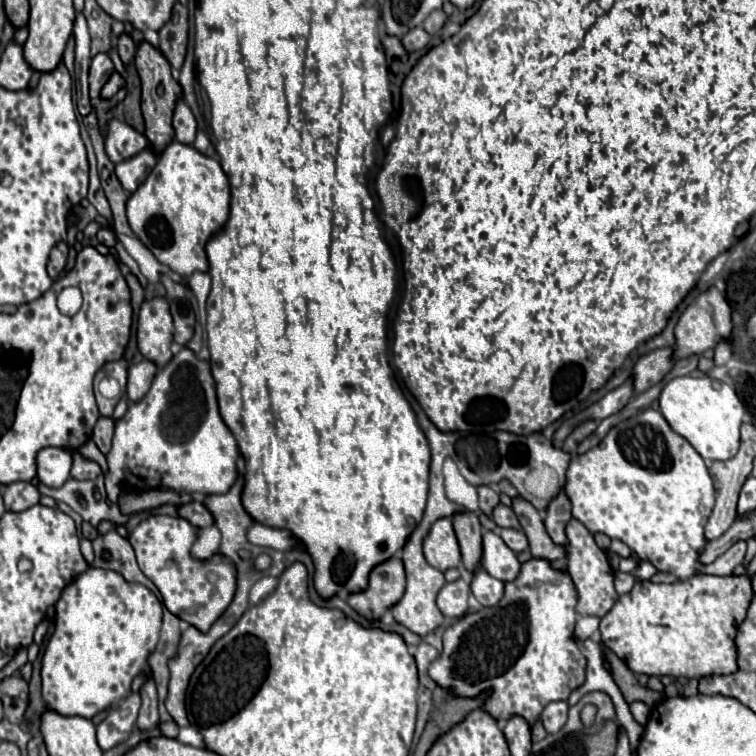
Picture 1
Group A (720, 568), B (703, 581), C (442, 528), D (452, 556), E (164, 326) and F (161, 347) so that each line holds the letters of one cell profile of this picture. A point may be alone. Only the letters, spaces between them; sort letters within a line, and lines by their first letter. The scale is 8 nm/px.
A
B
C D
E F

